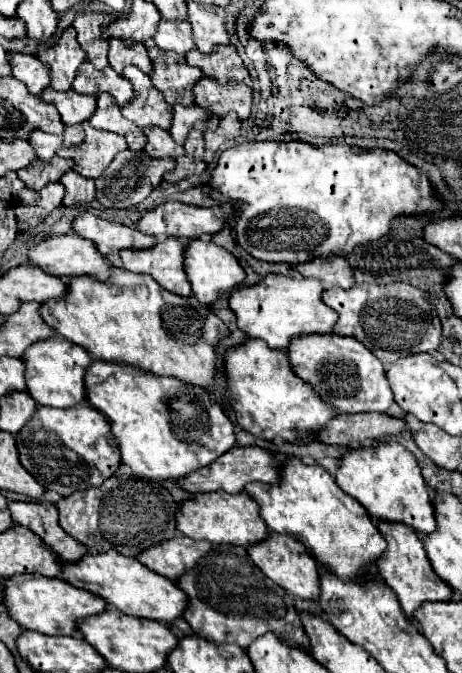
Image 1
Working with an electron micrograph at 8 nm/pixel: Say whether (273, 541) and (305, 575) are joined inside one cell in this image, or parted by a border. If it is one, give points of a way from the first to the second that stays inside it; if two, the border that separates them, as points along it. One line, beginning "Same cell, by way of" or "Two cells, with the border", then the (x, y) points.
Same cell, by way of (287, 557), (289, 566), (301, 565)

